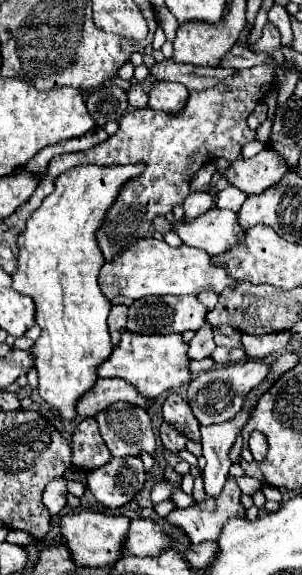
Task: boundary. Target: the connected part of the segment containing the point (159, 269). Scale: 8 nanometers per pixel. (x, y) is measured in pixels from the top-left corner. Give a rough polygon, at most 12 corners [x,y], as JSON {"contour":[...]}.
{"contour":[[140,238],[98,272],[108,300],[220,294],[206,252]]}

